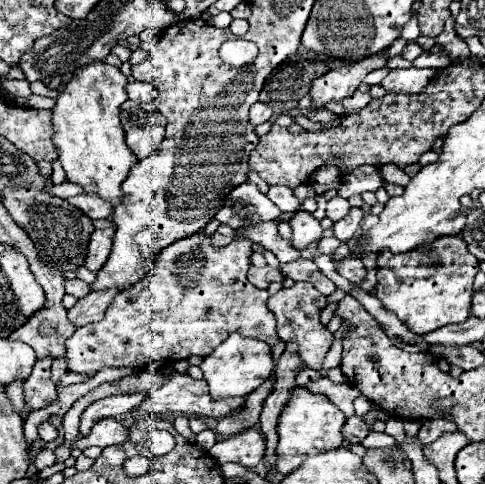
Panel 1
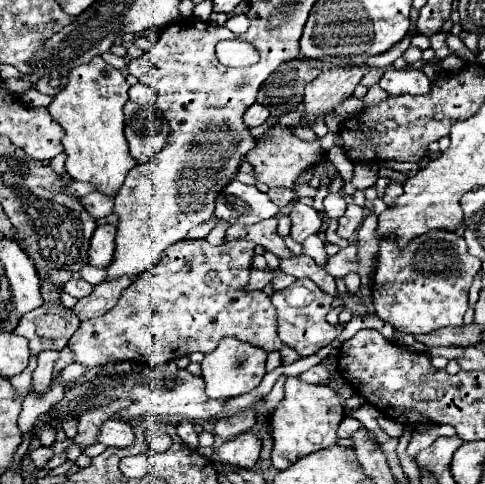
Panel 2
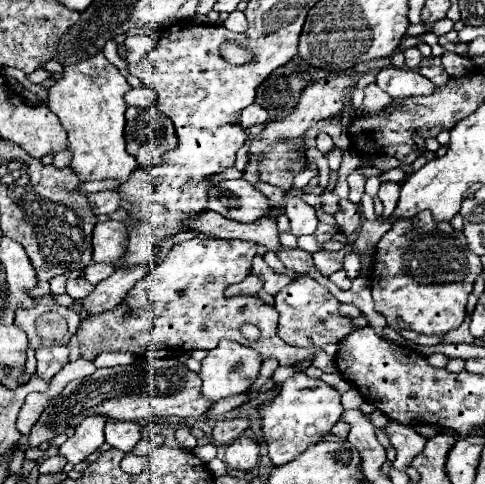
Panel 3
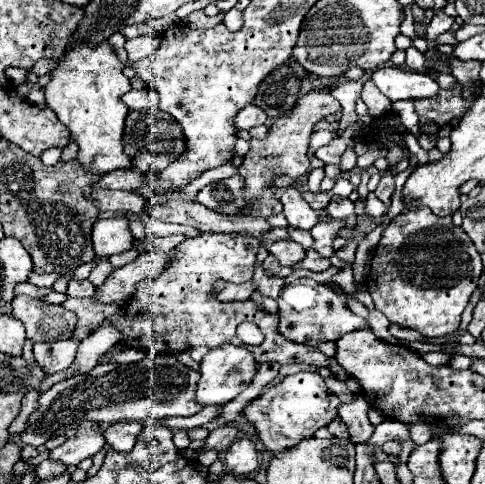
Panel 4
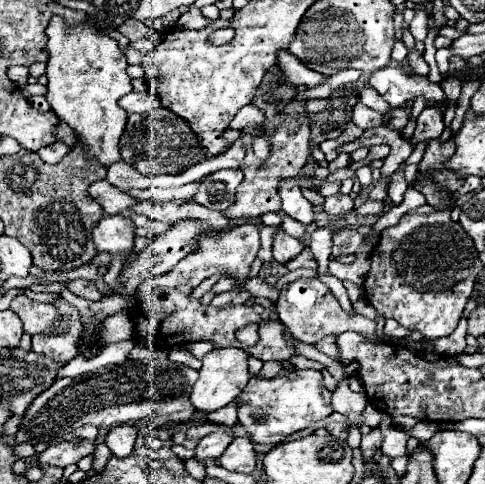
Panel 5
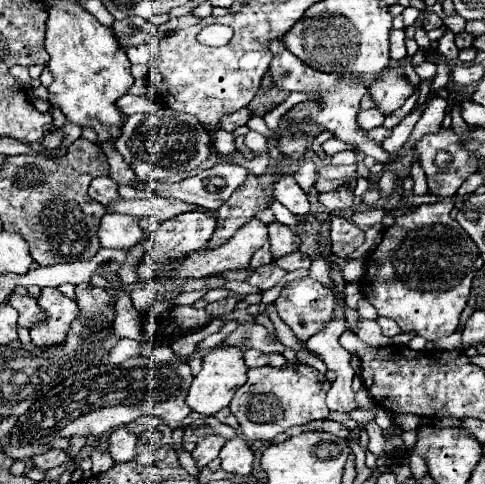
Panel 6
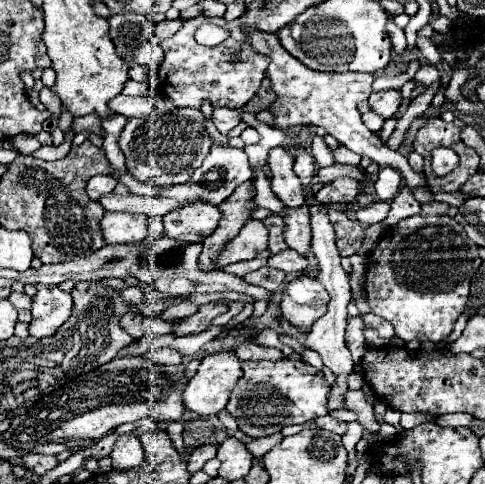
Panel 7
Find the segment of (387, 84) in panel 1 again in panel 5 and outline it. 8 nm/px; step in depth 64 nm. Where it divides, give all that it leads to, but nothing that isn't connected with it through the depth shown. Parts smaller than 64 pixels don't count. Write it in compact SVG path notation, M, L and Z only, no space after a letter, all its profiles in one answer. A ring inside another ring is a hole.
M382 68L370 76L368 84L390 104L390 108L398 108L416 96L426 96L428 100L436 102L446 100L440 84L432 84L424 76L406 74L402 68Z

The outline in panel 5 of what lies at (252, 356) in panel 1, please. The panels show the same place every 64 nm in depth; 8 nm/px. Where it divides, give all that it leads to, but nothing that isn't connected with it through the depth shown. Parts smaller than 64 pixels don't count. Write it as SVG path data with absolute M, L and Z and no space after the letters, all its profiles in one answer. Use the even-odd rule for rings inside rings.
M214 348L212 352L208 352L202 358L200 378L196 380L196 384L192 386L192 392L190 392L192 406L202 414L210 414L214 410L224 408L226 404L230 404L246 388L246 384L250 380L250 370L248 370L246 360L248 360L248 354L240 348Z

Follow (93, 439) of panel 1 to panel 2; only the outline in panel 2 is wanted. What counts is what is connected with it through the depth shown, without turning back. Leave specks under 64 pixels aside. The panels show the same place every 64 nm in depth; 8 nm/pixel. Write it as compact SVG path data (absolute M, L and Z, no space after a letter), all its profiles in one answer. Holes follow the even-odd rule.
M106 420L100 428L100 436L98 440L106 446L114 446L114 448L130 448L136 440L134 436L134 428L124 422L124 420Z

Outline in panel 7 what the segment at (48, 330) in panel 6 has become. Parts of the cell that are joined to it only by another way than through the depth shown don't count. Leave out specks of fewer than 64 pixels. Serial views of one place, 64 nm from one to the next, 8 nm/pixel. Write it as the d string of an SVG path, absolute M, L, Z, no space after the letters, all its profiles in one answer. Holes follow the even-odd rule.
M40 284L36 286L36 296L32 298L32 322L30 322L30 334L36 338L44 338L44 336L52 336L68 318L70 318L70 310L72 310L72 296L64 290L60 290L58 286L46 286Z

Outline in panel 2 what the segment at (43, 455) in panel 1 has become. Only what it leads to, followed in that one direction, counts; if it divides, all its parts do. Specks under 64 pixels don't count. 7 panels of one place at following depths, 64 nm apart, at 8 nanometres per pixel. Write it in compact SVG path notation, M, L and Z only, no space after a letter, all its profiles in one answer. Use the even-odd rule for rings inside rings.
M40 446L40 448L36 448L36 450L30 452L30 458L32 458L32 462L34 462L36 468L44 468L44 464L50 460L50 456L52 456L52 450L44 448L44 446Z

